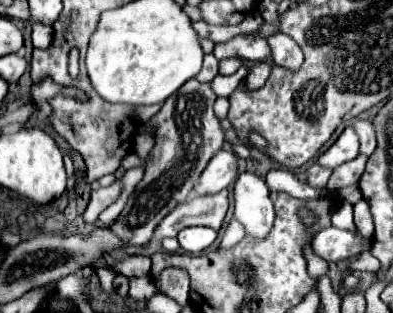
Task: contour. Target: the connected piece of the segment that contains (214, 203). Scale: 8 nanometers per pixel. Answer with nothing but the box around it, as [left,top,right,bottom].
[155,189,229,239]

